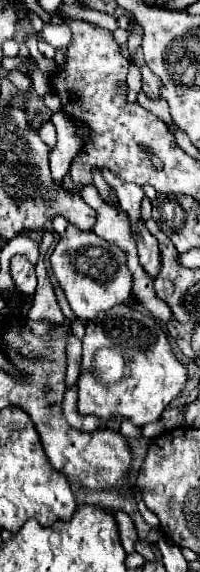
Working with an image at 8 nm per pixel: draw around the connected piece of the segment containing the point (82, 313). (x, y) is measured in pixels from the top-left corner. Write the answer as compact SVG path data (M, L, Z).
M67 227L65 235L55 245L51 257L53 273L67 295L67 301L75 317L83 321L97 319L101 311L111 309L113 305L125 303L131 297L133 277L125 265L125 253L97 237L93 231L81 231L79 227Z

